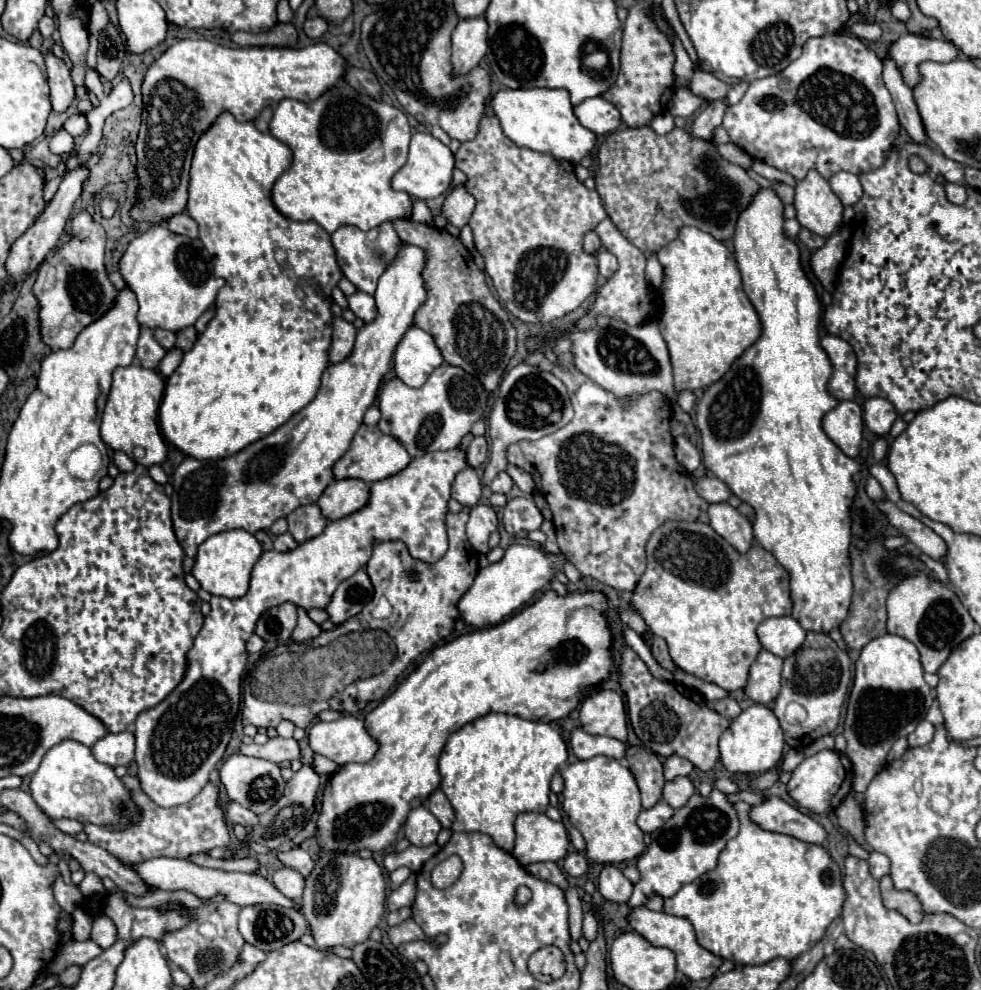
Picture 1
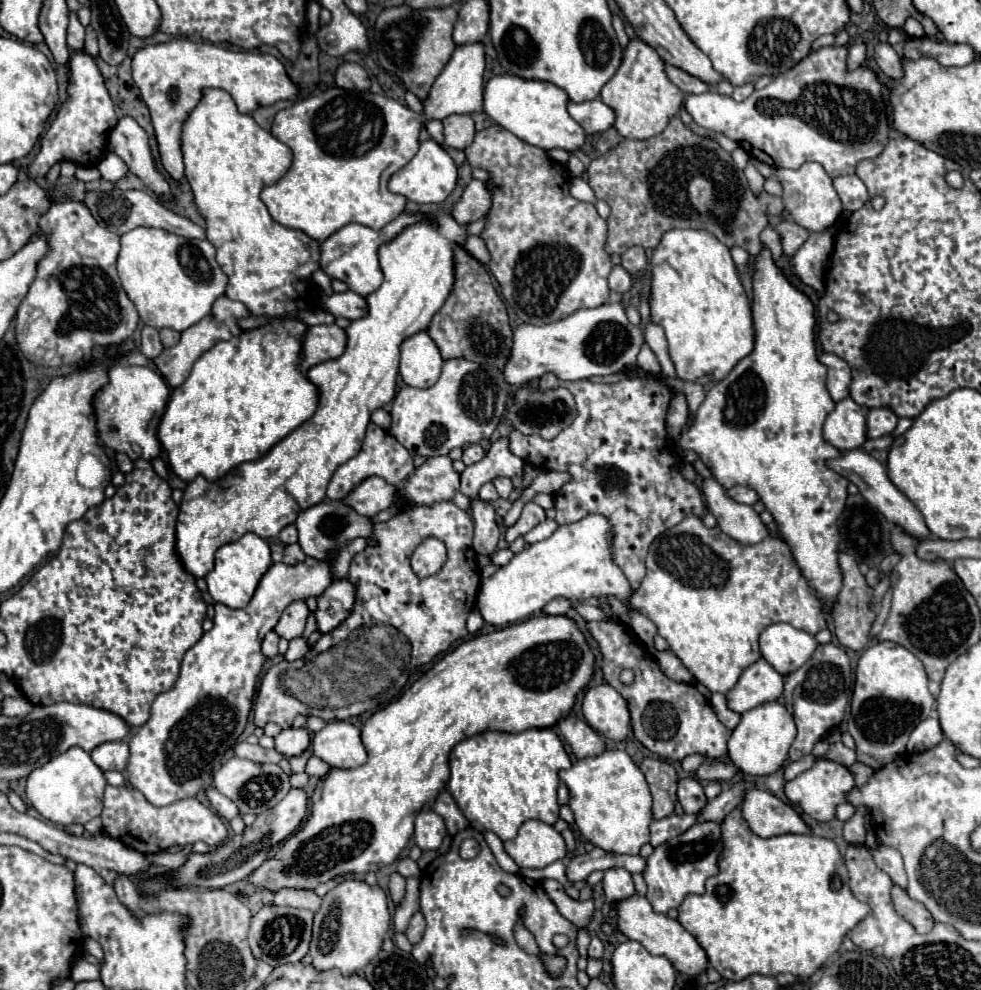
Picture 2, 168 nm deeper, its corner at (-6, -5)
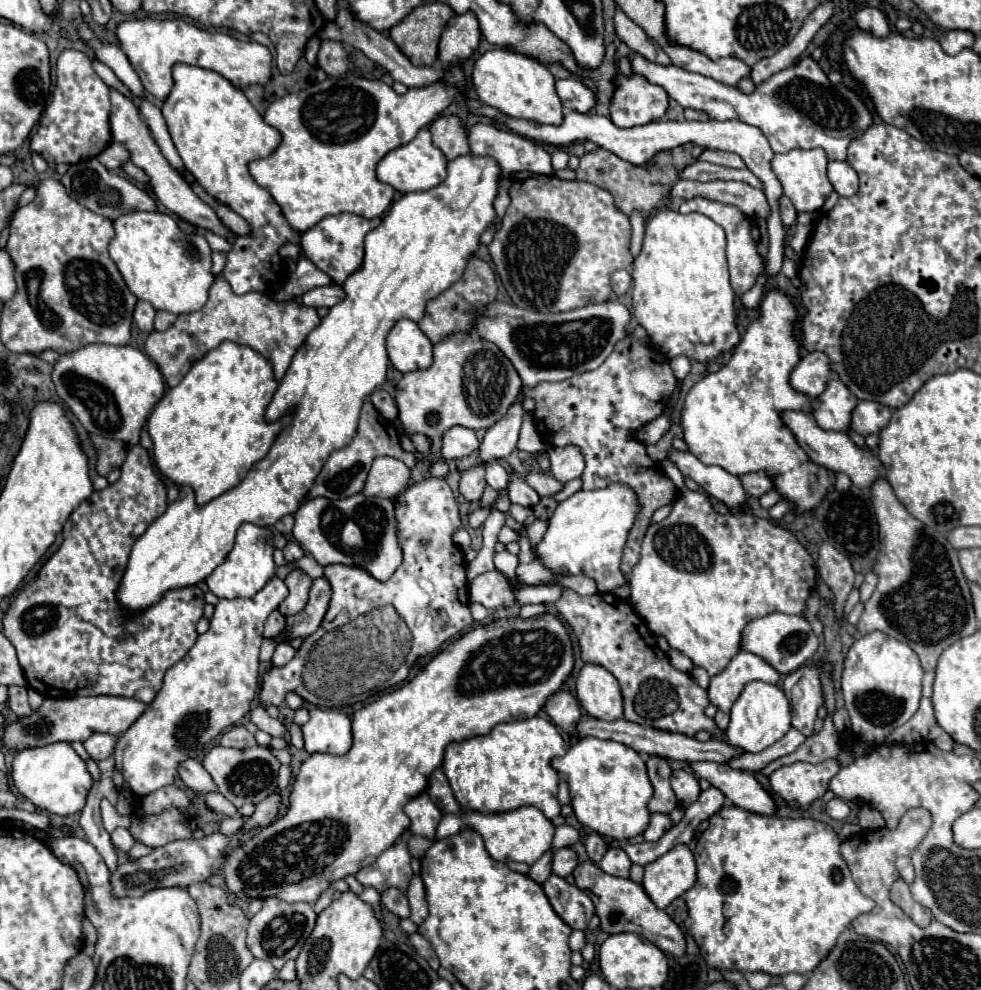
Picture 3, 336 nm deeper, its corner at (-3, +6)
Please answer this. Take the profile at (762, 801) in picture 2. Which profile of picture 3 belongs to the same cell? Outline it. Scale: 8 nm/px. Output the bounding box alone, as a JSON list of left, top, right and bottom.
[691,761,775,815]

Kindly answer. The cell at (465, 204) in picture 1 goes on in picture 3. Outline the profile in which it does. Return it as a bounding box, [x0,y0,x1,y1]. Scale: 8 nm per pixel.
[469,123,553,177]

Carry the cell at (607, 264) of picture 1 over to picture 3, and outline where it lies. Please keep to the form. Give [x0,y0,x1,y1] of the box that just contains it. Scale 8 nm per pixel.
[611,269,631,297]

